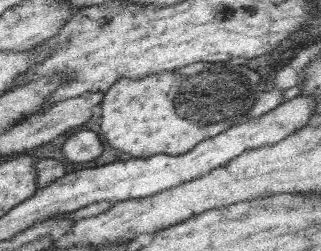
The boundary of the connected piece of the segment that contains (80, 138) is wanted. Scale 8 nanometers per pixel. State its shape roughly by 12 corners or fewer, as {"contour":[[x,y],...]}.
{"contour":[[79,130],[63,144],[72,164],[94,162],[103,144],[91,130]]}

